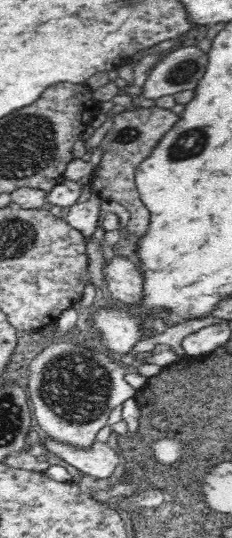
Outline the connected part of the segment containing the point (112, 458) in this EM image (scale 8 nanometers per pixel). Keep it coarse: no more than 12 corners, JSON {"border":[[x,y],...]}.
{"border":[[47,437],[51,451],[84,476],[108,479],[119,457],[108,443],[78,449]]}

